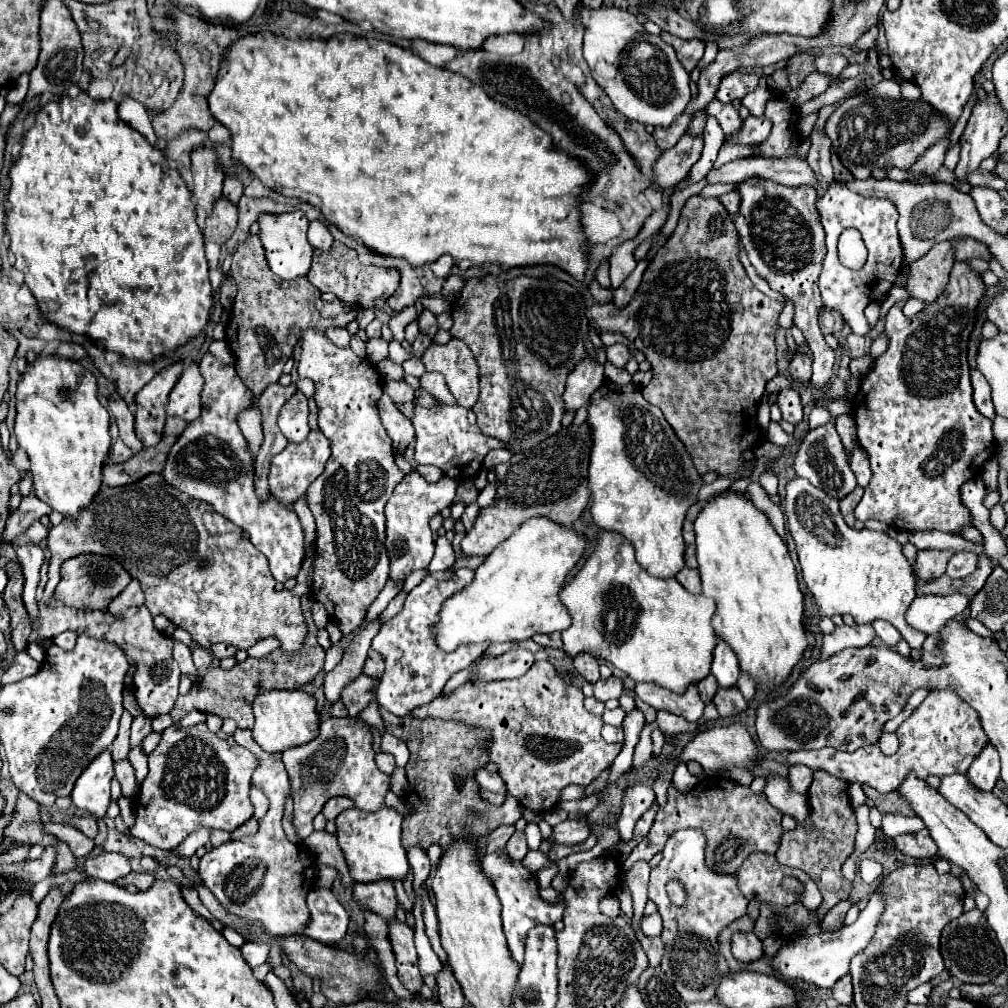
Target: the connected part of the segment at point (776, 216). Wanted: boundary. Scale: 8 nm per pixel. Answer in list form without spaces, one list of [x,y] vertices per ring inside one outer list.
[[[751,177],[743,183],[737,183],[735,187],[735,191],[741,195],[741,217],[735,221],[741,243],[749,255],[751,265],[769,283],[769,287],[795,303],[795,325],[803,331],[813,355],[811,385],[821,389],[833,375],[835,353],[825,343],[819,327],[823,303],[817,279],[825,257],[825,229],[815,209],[817,193],[813,193],[811,187],[785,187],[773,181],[763,181],[761,177]]]

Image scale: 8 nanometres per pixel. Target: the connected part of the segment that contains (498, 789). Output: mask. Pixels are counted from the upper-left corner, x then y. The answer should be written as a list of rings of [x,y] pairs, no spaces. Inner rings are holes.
[[[479,769],[475,773],[475,779],[477,779],[477,783],[483,789],[493,791],[493,793],[501,793],[501,795],[507,795],[507,783],[497,773],[487,773],[485,769]]]

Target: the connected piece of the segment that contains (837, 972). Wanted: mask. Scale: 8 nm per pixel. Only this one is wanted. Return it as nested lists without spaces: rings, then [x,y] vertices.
[[[875,889],[869,897],[867,907],[859,913],[859,919],[853,925],[845,925],[837,931],[829,931],[829,933],[821,933],[815,937],[795,937],[789,939],[787,943],[783,943],[783,947],[779,949],[779,953],[773,957],[773,967],[785,977],[785,979],[803,979],[803,981],[811,981],[817,987],[829,989],[835,985],[835,981],[839,981],[843,975],[849,973],[849,963],[851,959],[863,951],[863,947],[869,945],[869,941],[875,935],[875,929],[879,925],[879,919],[883,915],[885,909],[885,895]]]

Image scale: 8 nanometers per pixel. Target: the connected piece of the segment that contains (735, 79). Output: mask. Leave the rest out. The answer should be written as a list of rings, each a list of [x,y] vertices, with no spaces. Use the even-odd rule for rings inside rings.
[[[733,71],[733,73],[727,73],[721,83],[719,83],[719,89],[717,89],[717,99],[723,101],[723,103],[731,103],[733,99],[743,99],[747,93],[755,91],[755,87],[759,85],[761,81],[761,73],[757,71]]]

